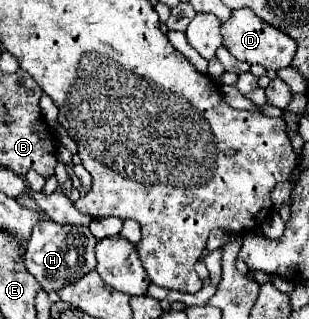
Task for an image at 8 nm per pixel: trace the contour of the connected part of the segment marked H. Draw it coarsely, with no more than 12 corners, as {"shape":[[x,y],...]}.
{"shape":[[43,219],[27,271],[59,291],[95,269],[89,227]]}

